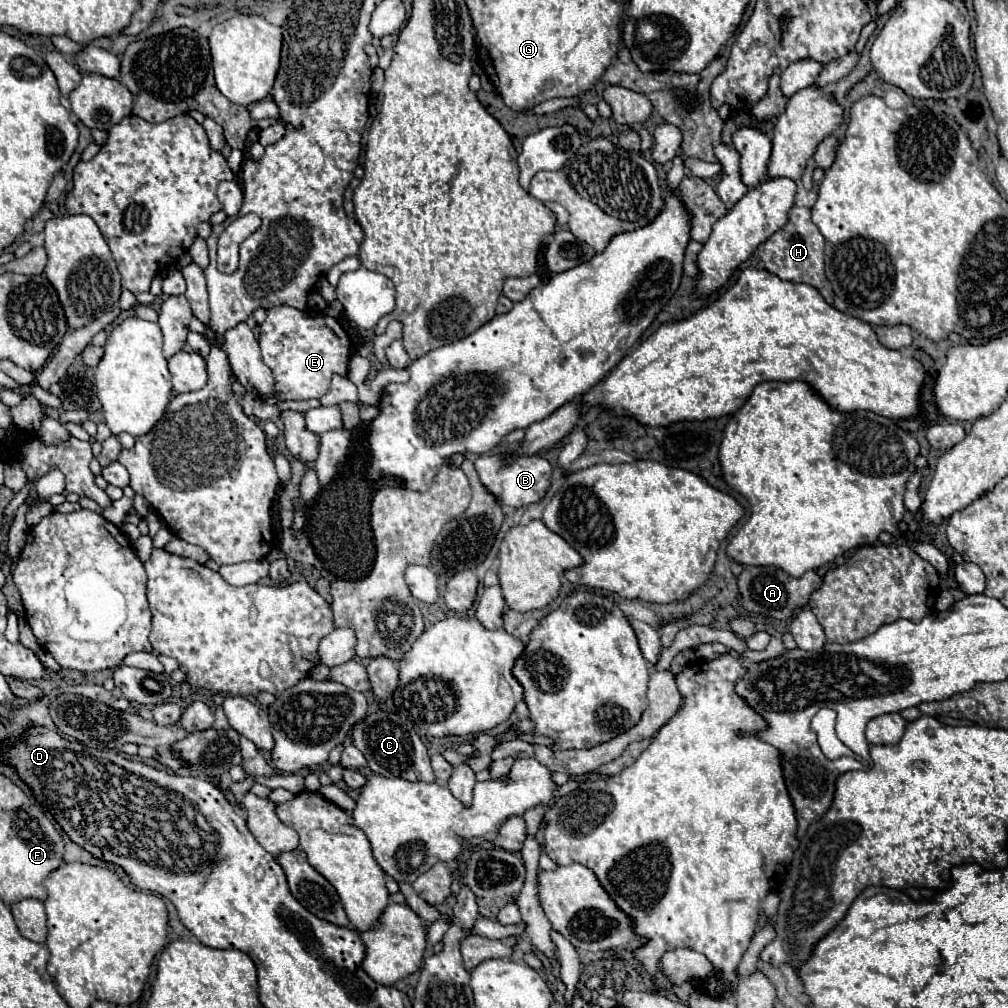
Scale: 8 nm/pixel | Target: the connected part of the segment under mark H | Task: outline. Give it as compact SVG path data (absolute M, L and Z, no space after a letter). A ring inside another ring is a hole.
M796 206L788 214L788 224L784 228L780 228L778 232L774 232L764 244L758 246L758 256L764 262L768 272L772 272L778 278L788 280L788 282L810 284L824 296L824 300L828 304L832 304L834 292L824 274L824 262L822 262L824 254L822 252L824 252L824 238L820 234L820 230L814 226L814 222L810 220L810 210L796 208Z

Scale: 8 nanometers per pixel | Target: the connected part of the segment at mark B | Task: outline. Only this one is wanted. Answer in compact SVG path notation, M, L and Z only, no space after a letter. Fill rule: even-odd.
M508 452L492 454L492 456L478 456L474 460L478 478L482 486L496 498L500 506L510 506L510 508L522 508L536 504L544 498L546 488L550 486L552 480L552 466L548 460L540 456L510 456Z

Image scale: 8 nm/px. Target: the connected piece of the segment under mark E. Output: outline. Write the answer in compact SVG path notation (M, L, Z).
M272 306L260 324L258 336L262 360L272 370L282 400L320 398L330 388L332 376L348 374L350 338L342 326L328 314L310 314L292 306Z

